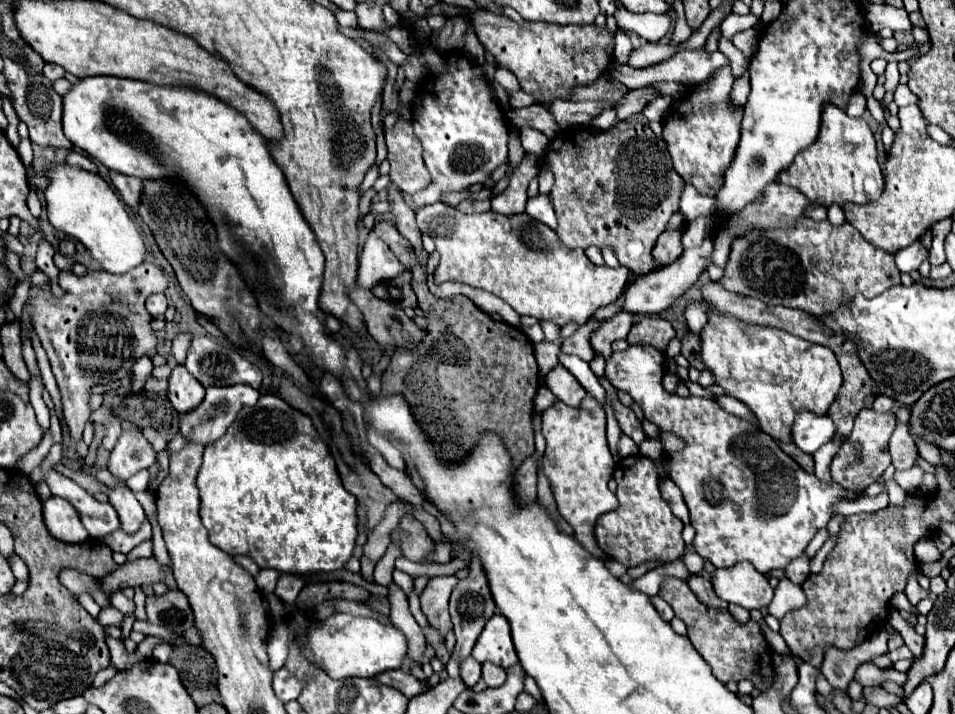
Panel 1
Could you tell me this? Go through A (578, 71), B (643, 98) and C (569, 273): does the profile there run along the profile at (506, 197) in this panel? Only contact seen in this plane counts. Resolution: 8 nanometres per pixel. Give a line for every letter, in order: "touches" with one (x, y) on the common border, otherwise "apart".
A: apart
B: apart
C: touches (506, 214)

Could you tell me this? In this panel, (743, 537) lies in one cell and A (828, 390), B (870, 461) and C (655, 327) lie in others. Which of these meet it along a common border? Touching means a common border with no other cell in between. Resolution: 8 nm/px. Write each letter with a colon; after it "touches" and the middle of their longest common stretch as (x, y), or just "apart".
A: touches (769, 435)
B: touches (846, 487)
C: touches (649, 345)

